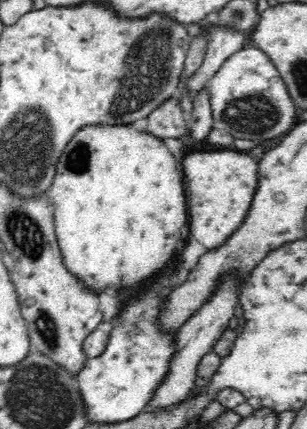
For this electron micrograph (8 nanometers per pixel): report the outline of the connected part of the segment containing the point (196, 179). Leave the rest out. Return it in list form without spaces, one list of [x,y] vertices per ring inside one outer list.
[[[219,148],[217,151],[194,151],[184,158],[186,174],[186,198],[190,214],[190,234],[208,252],[214,252],[226,244],[245,223],[258,186],[256,159],[249,152]]]

